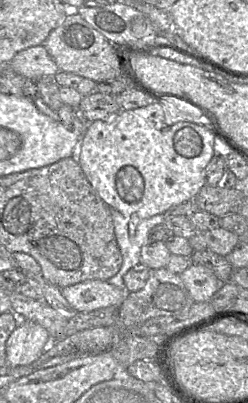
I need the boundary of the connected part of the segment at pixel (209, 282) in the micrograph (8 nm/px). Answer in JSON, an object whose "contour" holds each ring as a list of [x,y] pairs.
{"contour":[[[192,263],[180,277],[194,302],[209,301],[222,285],[210,269]]]}

